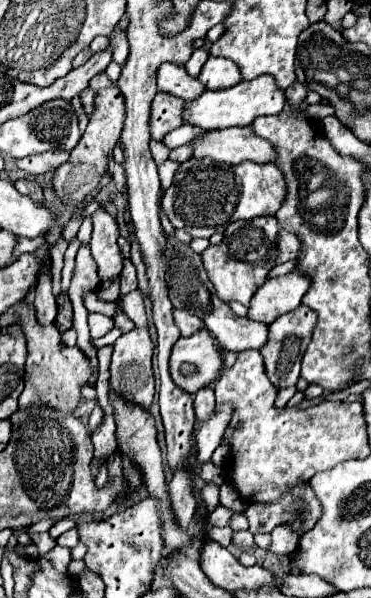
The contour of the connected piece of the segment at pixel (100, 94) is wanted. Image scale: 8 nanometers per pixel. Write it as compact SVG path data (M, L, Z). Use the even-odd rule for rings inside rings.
M105 88L95 92L95 114L91 114L89 126L77 144L77 148L71 152L69 160L61 164L53 174L53 188L55 194L61 198L63 204L75 206L79 204L91 190L97 188L99 180L107 172L107 154L115 148L115 136L121 136L125 120L125 100L119 88Z

